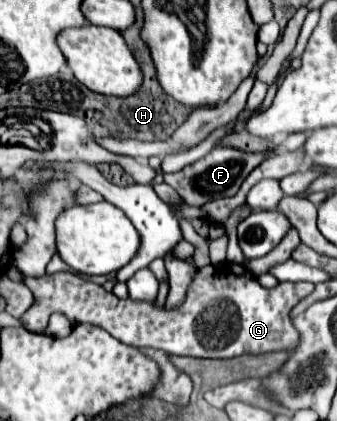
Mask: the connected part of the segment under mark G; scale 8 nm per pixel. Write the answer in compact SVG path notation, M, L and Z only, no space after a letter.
M219 263L197 269L187 289L185 301L177 309L165 309L155 301L119 299L101 285L81 279L75 273L53 273L43 277L21 279L35 295L37 303L25 311L19 321L27 331L43 333L53 311L67 315L75 323L93 323L109 331L115 339L131 347L163 349L169 355L187 357L239 357L243 353L265 353L295 347L299 331L295 331L289 311L313 293L313 283L279 283L273 289L261 287L257 277L237 263Z

